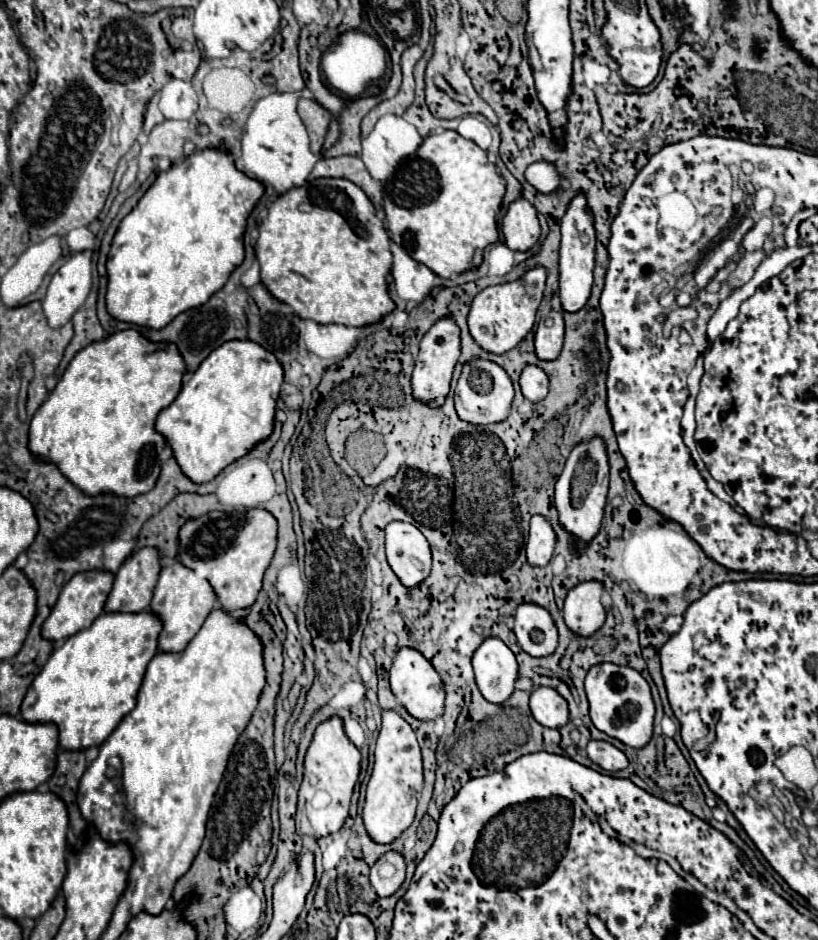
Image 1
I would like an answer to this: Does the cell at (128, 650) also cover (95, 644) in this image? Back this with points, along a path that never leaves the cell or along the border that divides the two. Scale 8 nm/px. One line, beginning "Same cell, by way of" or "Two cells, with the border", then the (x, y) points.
Same cell, by way of (111, 657)

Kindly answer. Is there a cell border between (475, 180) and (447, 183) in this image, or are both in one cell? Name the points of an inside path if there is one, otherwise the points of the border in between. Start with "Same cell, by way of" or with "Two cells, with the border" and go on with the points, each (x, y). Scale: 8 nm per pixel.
Same cell, by way of (460, 183)

